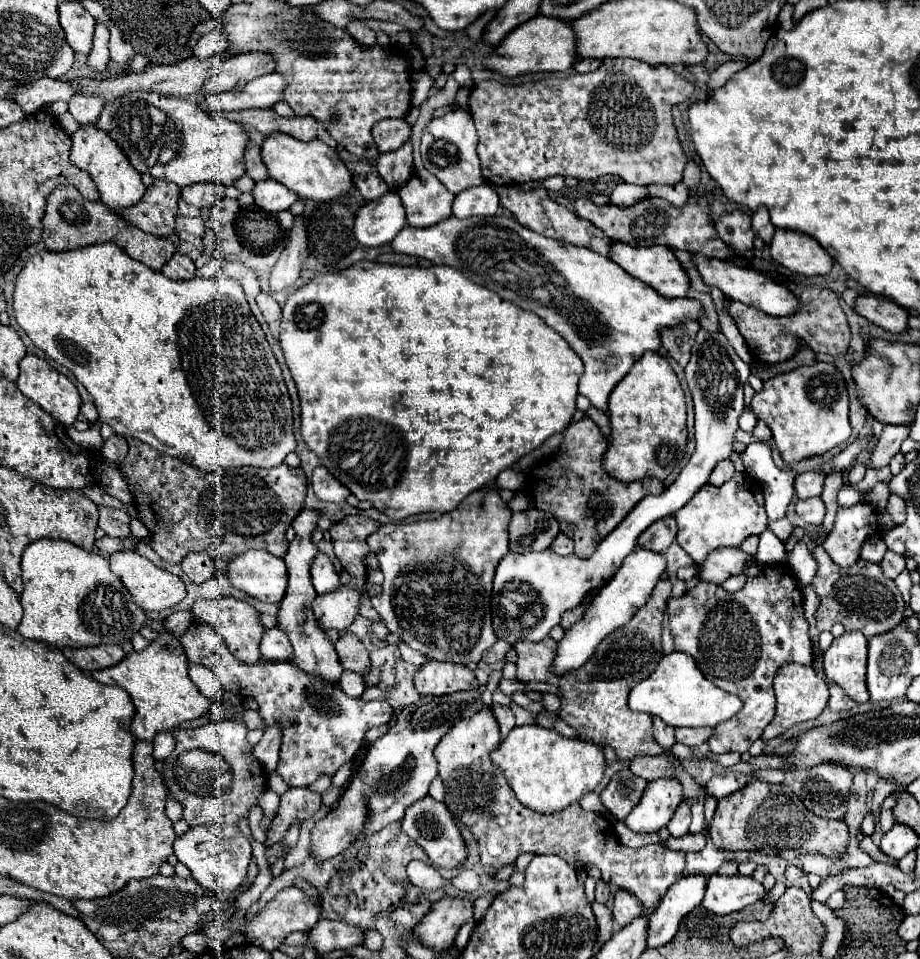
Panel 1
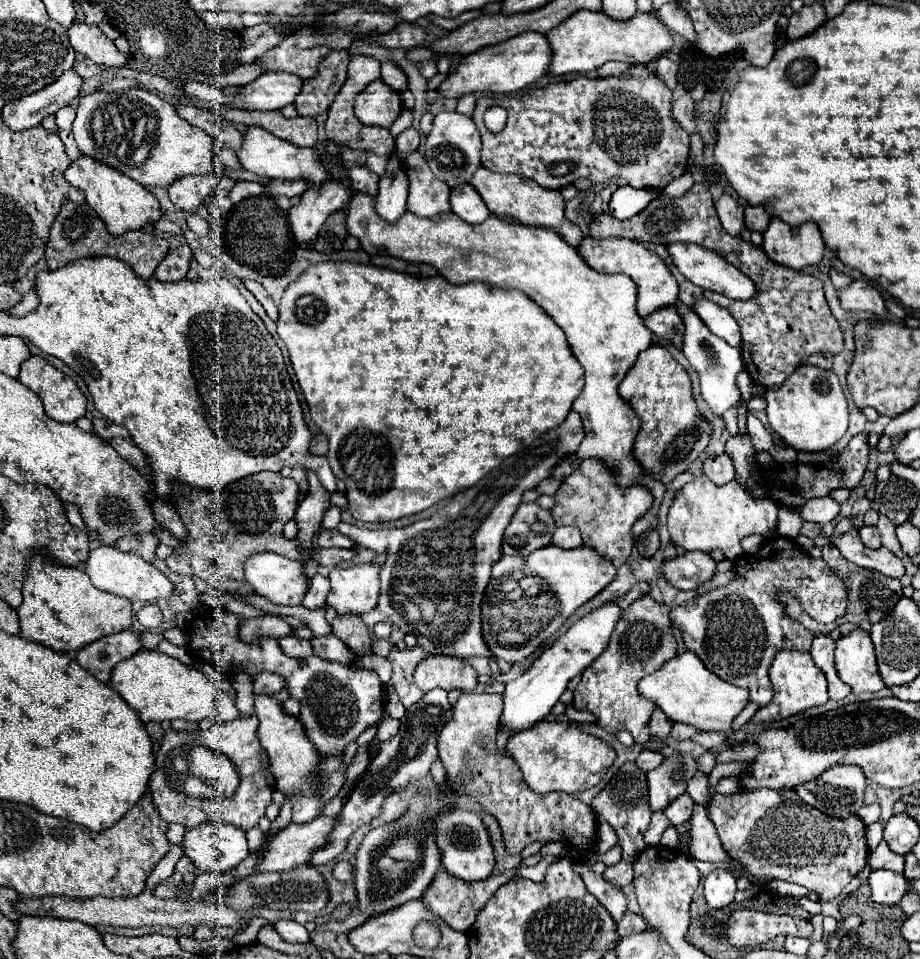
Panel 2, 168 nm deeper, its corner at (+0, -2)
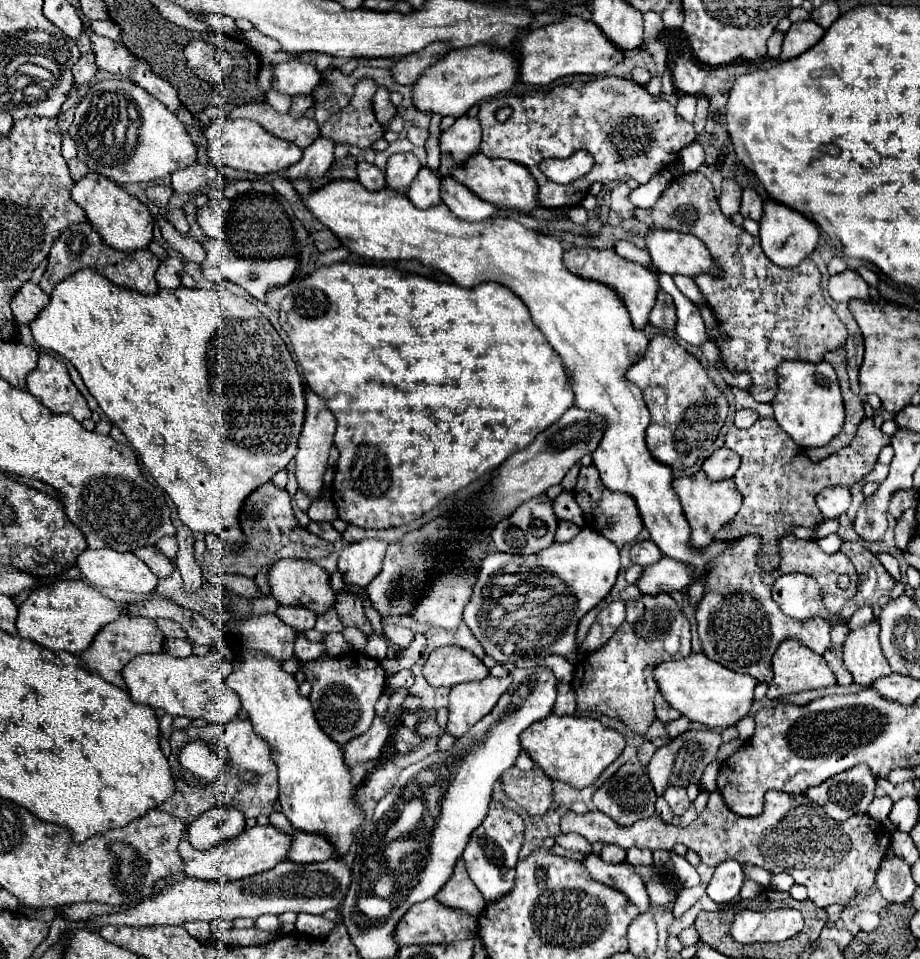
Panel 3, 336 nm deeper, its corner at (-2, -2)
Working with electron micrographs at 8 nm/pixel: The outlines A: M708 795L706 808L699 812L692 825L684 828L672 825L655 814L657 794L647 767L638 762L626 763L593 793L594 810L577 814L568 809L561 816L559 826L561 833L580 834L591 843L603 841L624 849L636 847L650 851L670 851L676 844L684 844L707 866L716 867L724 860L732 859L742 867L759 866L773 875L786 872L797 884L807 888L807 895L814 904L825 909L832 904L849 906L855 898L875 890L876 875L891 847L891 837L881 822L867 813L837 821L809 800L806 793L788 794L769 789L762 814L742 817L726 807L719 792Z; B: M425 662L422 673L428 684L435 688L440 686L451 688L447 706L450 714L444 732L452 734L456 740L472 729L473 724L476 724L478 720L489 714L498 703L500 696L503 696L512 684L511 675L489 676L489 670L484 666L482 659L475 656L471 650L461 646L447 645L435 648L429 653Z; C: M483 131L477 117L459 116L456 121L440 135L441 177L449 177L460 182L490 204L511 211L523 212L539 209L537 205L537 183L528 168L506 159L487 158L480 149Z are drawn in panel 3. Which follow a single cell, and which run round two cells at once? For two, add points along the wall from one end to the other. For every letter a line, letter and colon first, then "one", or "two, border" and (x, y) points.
A: two, border (595, 809), (606, 813), (619, 825), (625, 826), (644, 816), (654, 814)
B: two, border (488, 675), (481, 679), (462, 681), (451, 689)
C: two, border (479, 151), (457, 166), (450, 175)

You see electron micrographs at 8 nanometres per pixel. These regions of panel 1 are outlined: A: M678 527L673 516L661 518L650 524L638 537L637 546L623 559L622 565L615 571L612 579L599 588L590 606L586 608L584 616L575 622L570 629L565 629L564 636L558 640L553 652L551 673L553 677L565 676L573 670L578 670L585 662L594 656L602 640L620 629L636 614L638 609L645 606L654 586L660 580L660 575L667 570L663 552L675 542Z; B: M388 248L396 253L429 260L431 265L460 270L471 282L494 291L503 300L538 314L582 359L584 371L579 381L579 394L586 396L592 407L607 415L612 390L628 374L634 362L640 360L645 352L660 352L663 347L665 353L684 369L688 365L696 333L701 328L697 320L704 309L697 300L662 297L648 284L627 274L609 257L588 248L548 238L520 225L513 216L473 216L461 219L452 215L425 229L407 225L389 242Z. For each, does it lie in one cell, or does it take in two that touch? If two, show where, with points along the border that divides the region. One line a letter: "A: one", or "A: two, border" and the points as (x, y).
A: two, border (637, 546), (639, 545), (662, 554)
B: two, border (696, 320), (689, 318), (678, 325), (664, 327), (659, 334), (661, 346)

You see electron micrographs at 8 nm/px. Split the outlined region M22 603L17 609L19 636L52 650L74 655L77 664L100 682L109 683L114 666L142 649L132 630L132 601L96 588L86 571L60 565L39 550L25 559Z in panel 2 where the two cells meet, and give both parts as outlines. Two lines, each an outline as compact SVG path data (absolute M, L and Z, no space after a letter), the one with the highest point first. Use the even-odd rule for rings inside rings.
M35 550L25 559L23 569L23 599L17 609L20 638L44 644L56 652L73 654L87 644L101 640L104 636L132 630L132 601L96 588L86 571L82 571L79 567L60 565L59 562L49 559L39 550Z
M131 629L95 640L73 653L77 664L100 682L109 683L114 666L142 649L138 634Z

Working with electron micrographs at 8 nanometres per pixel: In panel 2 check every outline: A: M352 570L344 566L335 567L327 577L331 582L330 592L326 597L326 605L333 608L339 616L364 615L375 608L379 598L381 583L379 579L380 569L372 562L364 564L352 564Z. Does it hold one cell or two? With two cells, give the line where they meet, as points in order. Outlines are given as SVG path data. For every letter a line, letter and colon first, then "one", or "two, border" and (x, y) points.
A: one

